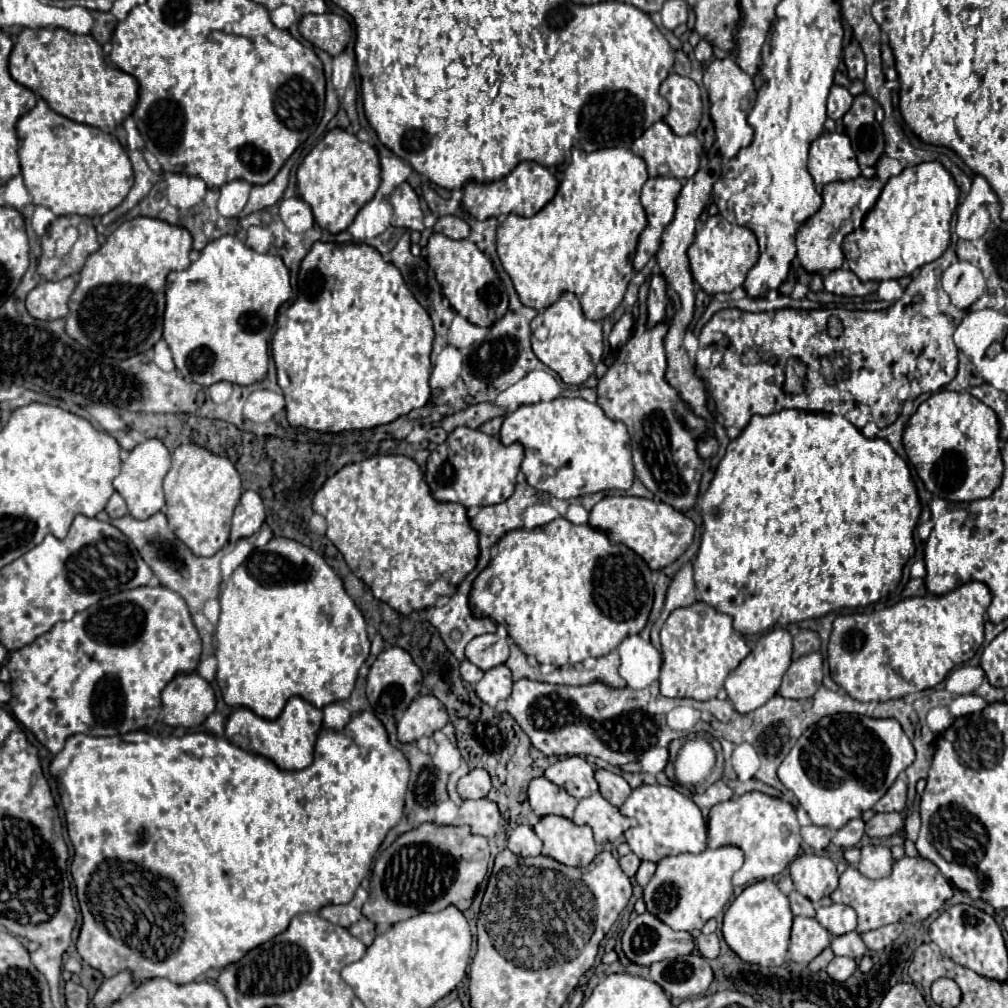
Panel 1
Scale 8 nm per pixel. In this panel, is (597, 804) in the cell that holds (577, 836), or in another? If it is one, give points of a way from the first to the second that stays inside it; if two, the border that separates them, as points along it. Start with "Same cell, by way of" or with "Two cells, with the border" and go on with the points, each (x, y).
Two cells, with the border (571, 819), (576, 825), (588, 825), (588, 827), (591, 827), (593, 831), (594, 841), (601, 848)

